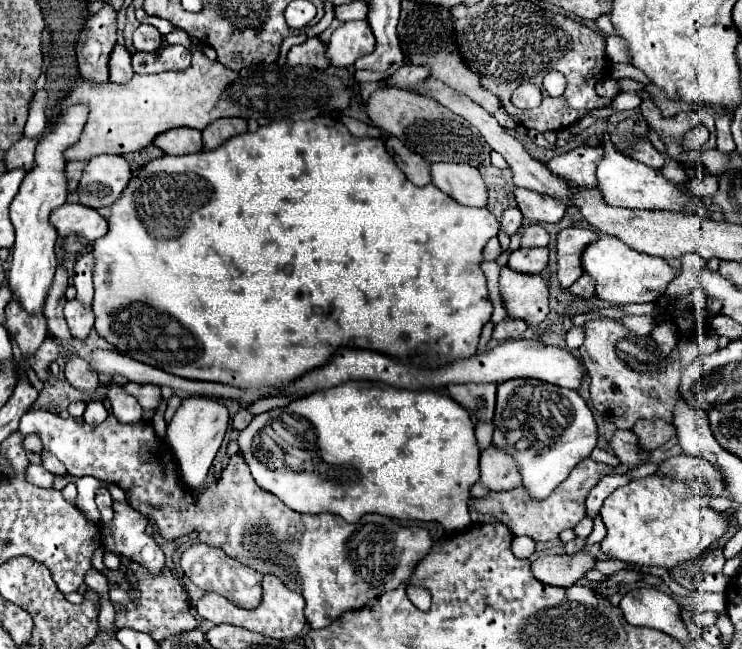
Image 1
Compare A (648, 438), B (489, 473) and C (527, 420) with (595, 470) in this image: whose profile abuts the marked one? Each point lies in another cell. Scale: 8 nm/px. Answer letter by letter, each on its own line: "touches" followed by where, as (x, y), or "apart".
A: apart
B: touches (504, 490)
C: touches (556, 487)

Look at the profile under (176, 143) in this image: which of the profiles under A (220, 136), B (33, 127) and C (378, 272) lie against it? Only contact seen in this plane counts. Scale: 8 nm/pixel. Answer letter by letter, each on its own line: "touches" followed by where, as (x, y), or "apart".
A: touches (201, 140)
B: apart
C: touches (184, 153)

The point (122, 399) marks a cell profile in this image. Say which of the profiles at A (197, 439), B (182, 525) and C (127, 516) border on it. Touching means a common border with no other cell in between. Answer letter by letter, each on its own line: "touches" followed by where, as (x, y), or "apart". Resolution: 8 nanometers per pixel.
A: apart
B: touches (124, 422)
C: apart

